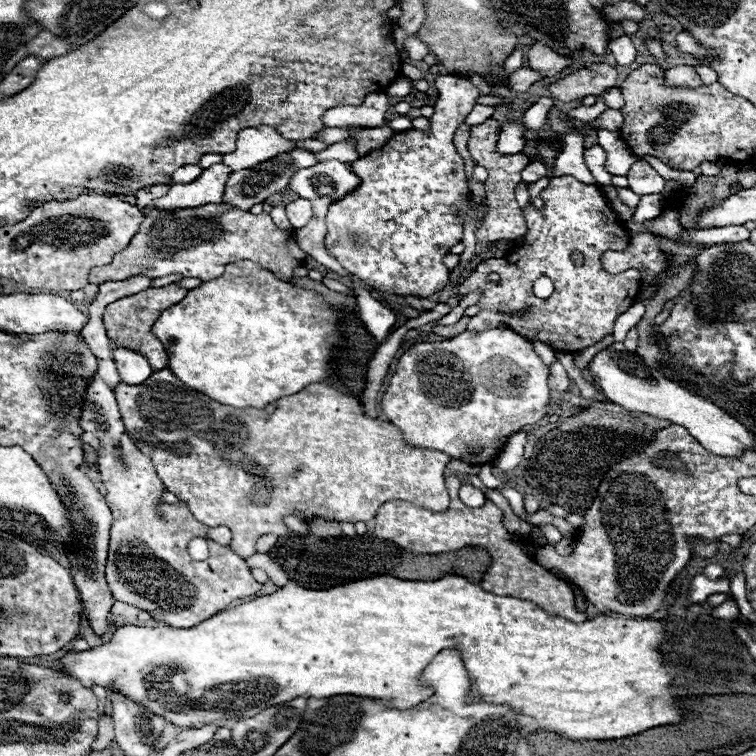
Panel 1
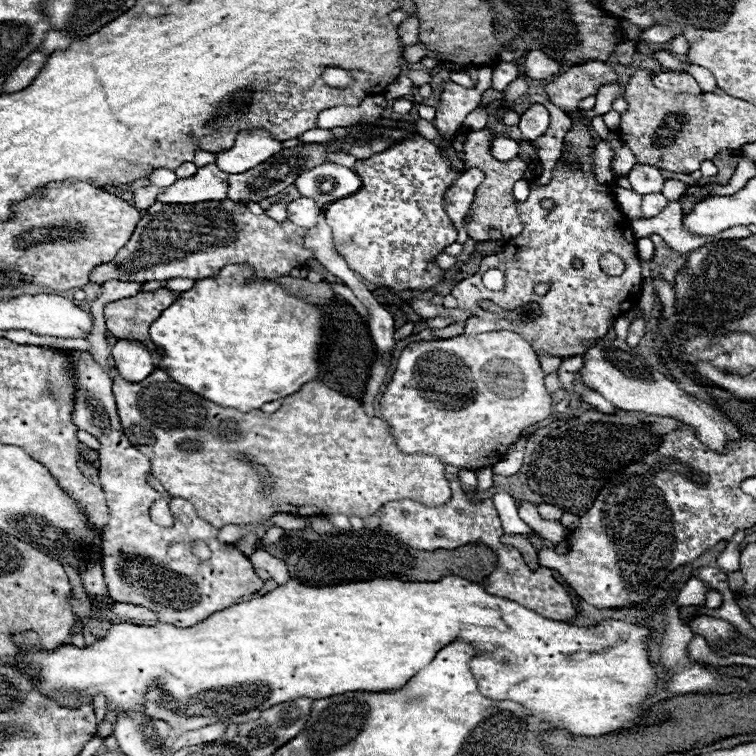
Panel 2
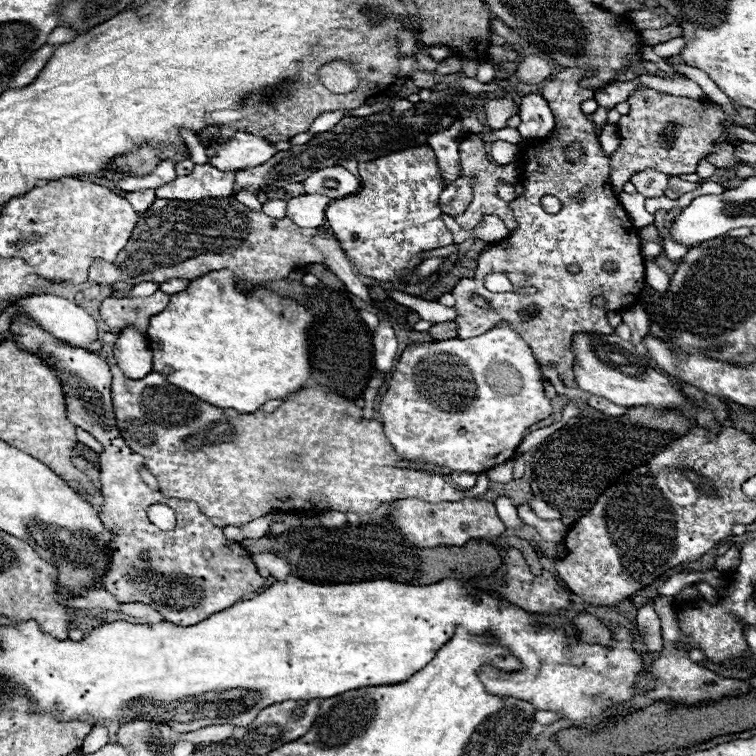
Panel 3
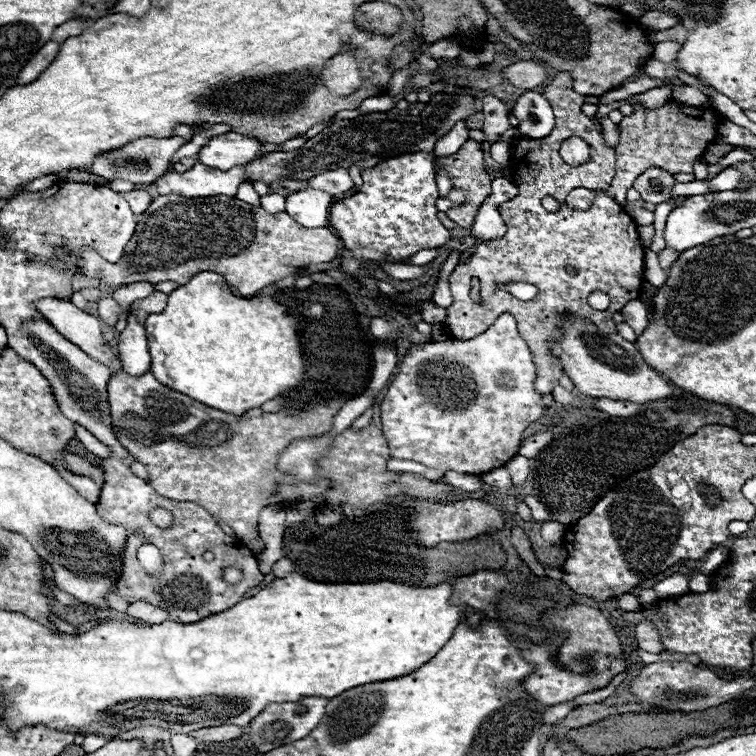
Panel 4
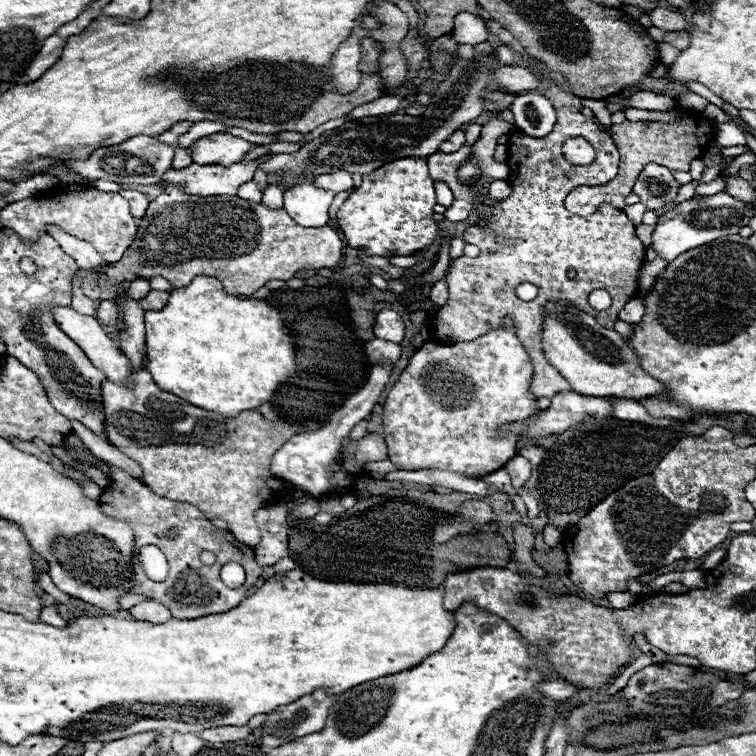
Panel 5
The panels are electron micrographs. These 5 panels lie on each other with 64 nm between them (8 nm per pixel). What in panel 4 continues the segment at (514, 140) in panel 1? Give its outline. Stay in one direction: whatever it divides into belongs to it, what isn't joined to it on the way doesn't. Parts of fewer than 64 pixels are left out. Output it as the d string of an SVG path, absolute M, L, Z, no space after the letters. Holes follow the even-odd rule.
M494 142L490 148L490 156L502 164L508 166L510 164L510 156L512 156L512 144L510 142Z

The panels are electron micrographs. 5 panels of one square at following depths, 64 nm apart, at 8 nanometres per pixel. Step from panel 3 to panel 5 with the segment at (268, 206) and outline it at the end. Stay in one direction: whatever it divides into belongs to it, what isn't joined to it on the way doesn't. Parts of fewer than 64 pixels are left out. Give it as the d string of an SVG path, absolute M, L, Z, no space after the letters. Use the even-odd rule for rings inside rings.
M270 184L262 194L262 202L270 208L282 208L282 188Z

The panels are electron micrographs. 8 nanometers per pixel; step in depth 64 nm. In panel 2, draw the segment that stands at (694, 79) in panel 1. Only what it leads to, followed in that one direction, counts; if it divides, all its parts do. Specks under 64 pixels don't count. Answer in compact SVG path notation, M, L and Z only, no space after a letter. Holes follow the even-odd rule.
M678 70L658 72L652 80L654 80L654 86L656 86L656 88L660 88L660 90L700 94L700 92L694 92L696 82L694 82L694 76L692 76L692 74L688 74L688 72L678 72Z

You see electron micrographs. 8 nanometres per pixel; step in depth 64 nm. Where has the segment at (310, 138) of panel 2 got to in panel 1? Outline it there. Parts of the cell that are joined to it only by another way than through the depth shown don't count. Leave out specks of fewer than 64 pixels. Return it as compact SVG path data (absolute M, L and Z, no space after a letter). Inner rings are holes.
M327 127L316 139L331 145L348 138L349 130L352 128L353 127Z

